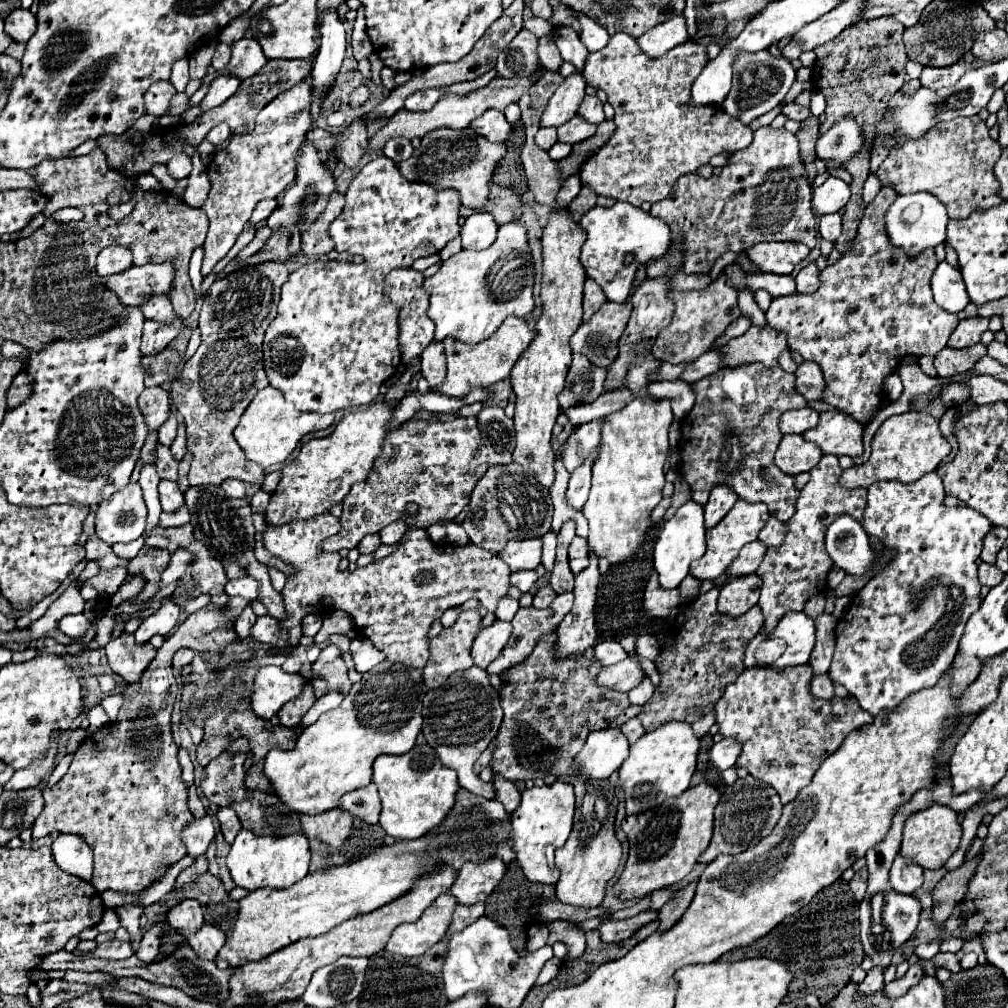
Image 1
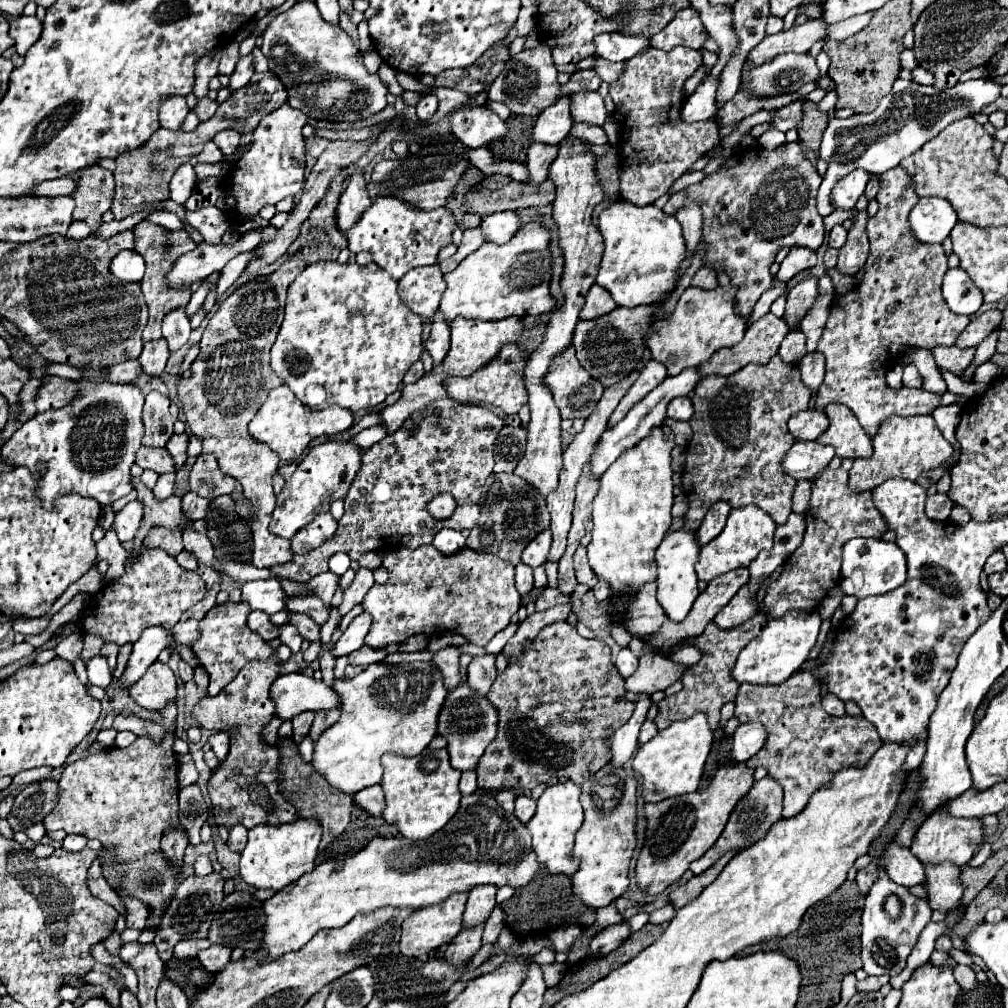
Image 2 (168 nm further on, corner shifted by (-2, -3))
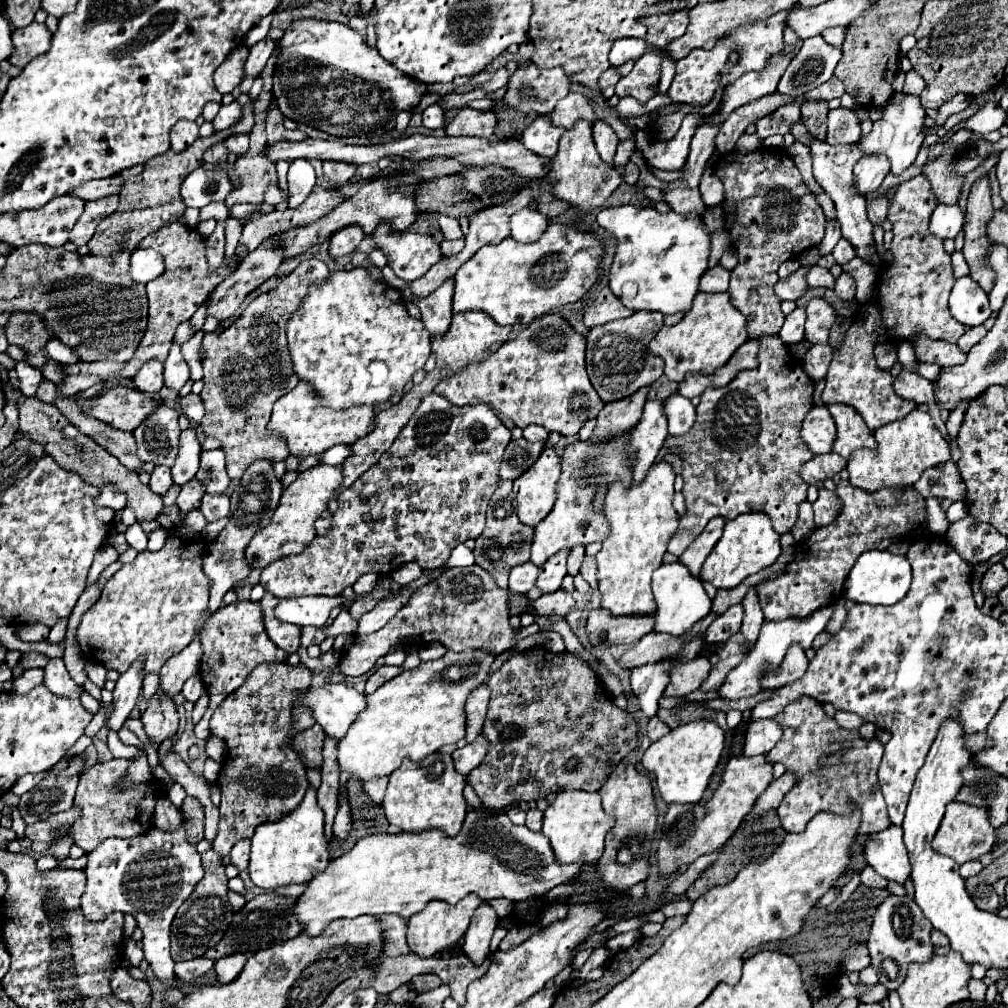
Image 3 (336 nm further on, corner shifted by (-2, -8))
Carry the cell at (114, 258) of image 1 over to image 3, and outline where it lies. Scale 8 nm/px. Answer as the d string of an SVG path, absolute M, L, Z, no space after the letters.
M137 249L131 255L131 277L137 283L149 283L153 279L157 279L159 275L163 275L165 271L165 261L163 255L159 255L153 249Z

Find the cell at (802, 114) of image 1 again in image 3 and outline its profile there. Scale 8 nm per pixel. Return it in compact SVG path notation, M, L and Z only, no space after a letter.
M797 97L795 101L777 107L775 113L759 119L759 121L755 123L757 135L759 135L761 139L765 139L765 137L775 135L775 133L779 133L779 135L789 133L791 125L793 125L795 121L799 121L799 117L801 117L801 111L799 111L799 109L801 109L801 103L803 103L803 97Z

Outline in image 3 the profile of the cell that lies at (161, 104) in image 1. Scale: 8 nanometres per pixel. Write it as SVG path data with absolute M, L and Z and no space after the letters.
M177 121L171 129L171 149L175 153L185 151L199 137L199 127L195 121Z

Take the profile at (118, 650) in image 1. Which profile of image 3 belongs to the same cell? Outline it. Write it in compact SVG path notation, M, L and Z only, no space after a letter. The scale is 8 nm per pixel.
M159 691L151 697L147 711L141 715L141 721L145 725L147 737L157 745L171 739L179 727L175 703L167 701L167 697L163 697L163 693Z

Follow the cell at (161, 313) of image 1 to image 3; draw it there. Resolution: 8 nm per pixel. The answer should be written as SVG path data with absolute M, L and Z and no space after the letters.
M177 345L171 347L171 353L167 357L167 361L163 363L165 367L165 387L173 389L173 391L181 391L181 387L189 381L189 365L181 355L181 349Z

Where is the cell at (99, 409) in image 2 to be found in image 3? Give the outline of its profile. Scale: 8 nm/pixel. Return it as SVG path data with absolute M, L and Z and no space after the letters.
M103 487L101 495L95 499L95 503L101 505L101 507L111 507L115 511L119 511L119 509L123 509L127 505L123 493L119 493L119 491L111 489L111 487Z

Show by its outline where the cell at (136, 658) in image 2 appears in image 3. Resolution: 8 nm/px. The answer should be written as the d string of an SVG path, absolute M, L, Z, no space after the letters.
M135 661L135 665L131 665L129 671L125 671L119 679L117 679L117 687L113 691L113 711L107 717L107 729L119 731L123 727L123 723L129 719L131 711L135 709L139 695L141 695L141 683L143 683L143 673L139 667L139 661Z

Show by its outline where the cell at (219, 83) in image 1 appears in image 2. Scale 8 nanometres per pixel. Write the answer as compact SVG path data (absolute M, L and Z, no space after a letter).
M249 54L249 56L245 56L245 58L241 58L237 62L235 72L229 76L229 86L227 88L231 92L239 90L239 88L243 88L251 80L251 76L253 76L253 68L251 68L251 54Z

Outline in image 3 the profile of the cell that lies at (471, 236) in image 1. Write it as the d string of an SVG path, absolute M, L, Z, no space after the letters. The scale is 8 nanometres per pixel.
M525 207L511 217L511 237L521 243L537 241L547 229L549 219L535 207Z

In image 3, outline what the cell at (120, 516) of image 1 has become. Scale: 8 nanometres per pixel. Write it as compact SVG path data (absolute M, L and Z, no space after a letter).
M135 523L135 525L131 525L129 529L127 529L127 533L125 533L125 537L127 537L127 543L135 549L135 551L145 551L147 549L147 533L141 529L141 525L139 523Z

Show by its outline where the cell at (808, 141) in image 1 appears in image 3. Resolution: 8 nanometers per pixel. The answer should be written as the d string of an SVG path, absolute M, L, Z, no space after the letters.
M807 101L803 103L801 109L801 121L805 123L807 131L813 137L819 137L821 141L825 139L827 133L827 113L829 113L827 101Z

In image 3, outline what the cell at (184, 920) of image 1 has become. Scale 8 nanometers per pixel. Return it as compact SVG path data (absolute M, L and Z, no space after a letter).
M205 957L191 959L191 961L181 961L181 963L175 963L175 977L183 983L191 983L197 977L205 975L211 967L213 967L213 961L205 959Z

